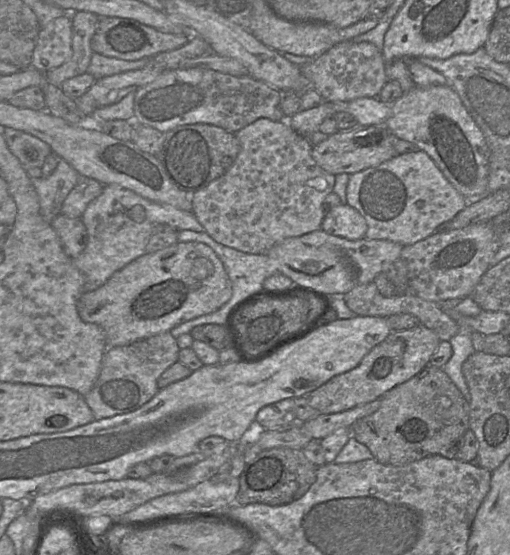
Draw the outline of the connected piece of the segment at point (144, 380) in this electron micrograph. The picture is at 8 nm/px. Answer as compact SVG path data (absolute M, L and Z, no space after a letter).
M170 332L160 333L130 345L107 348L99 377L84 397L94 420L132 412L150 401L159 391L157 380L178 361L180 348Z

